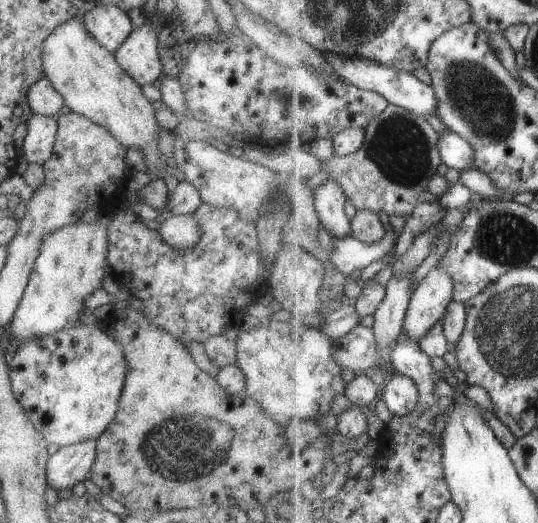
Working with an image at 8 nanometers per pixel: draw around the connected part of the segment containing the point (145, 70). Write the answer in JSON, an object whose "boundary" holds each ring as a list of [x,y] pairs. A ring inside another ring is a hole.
{"boundary":[[[148,18],[113,53],[120,67],[141,86],[156,84],[164,75],[158,34]]]}

